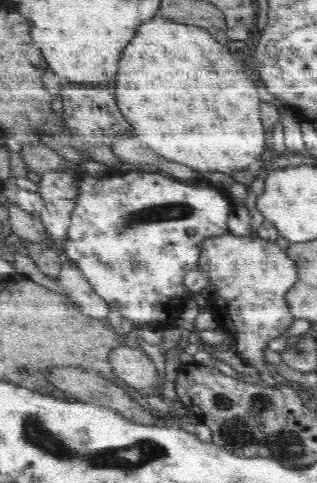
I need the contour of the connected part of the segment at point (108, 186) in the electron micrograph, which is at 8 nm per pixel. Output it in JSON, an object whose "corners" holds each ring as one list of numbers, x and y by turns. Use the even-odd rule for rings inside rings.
{"corners":[[139,169,136,171,111,173,101,178,94,178,89,175,82,175,78,184,78,198,76,206,71,215,71,224,68,230,68,239,66,244,66,256,71,259,71,264,77,267,87,279,87,282,94,287,94,290,109,305,110,308,122,313,122,316,134,323,134,329,145,326,162,327,166,320,174,320,183,312,184,304,191,298,193,292,184,285,184,278,192,270,197,269,199,256,203,249,204,240,222,236,229,233,227,228,228,218,233,214,235,205,231,197,225,190,216,190,206,184,188,184,188,182,172,182,171,176,162,176,162,174,146,174,148,169]]}

